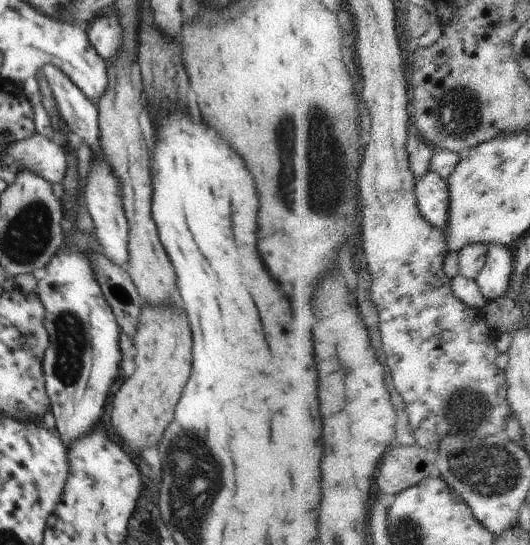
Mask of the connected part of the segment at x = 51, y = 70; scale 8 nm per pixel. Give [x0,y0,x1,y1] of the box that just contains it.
[43,63,103,160]

